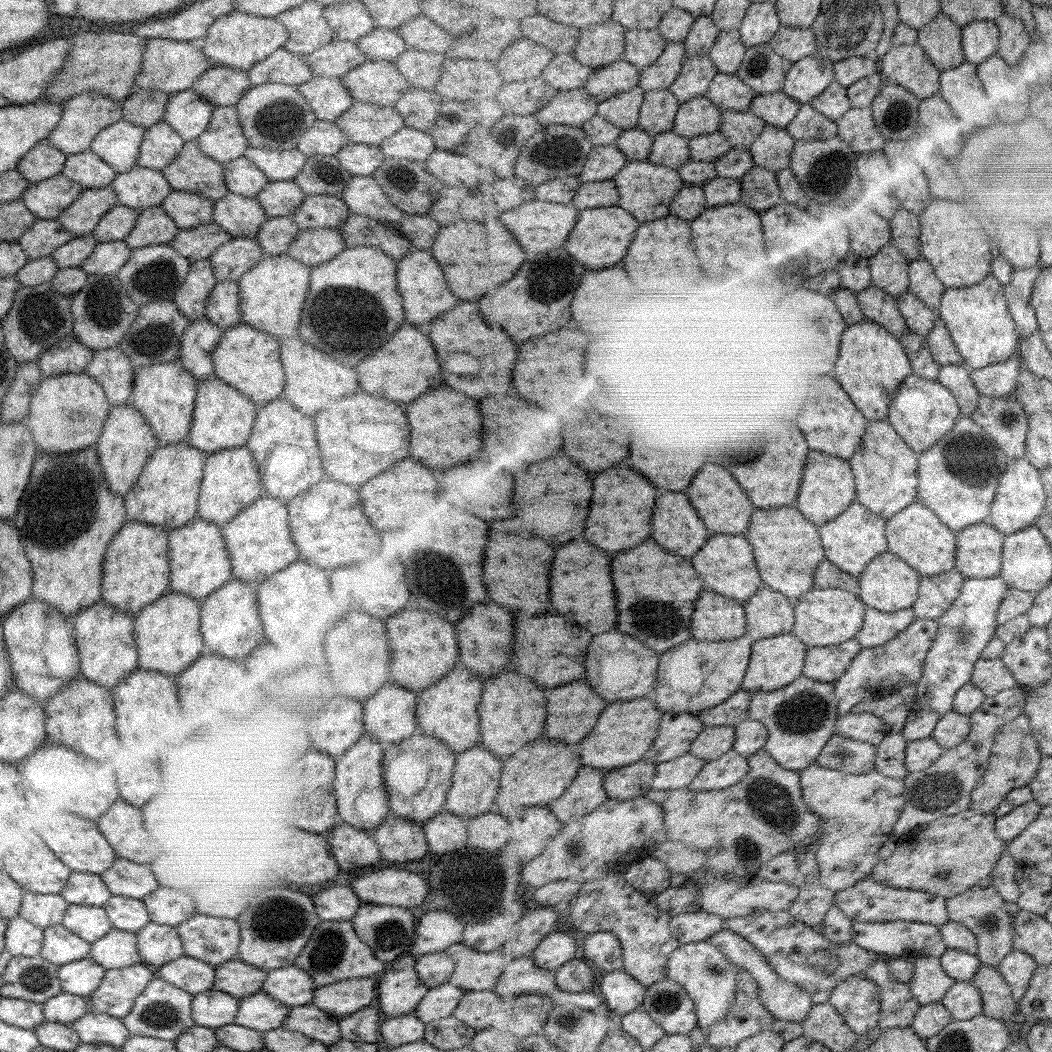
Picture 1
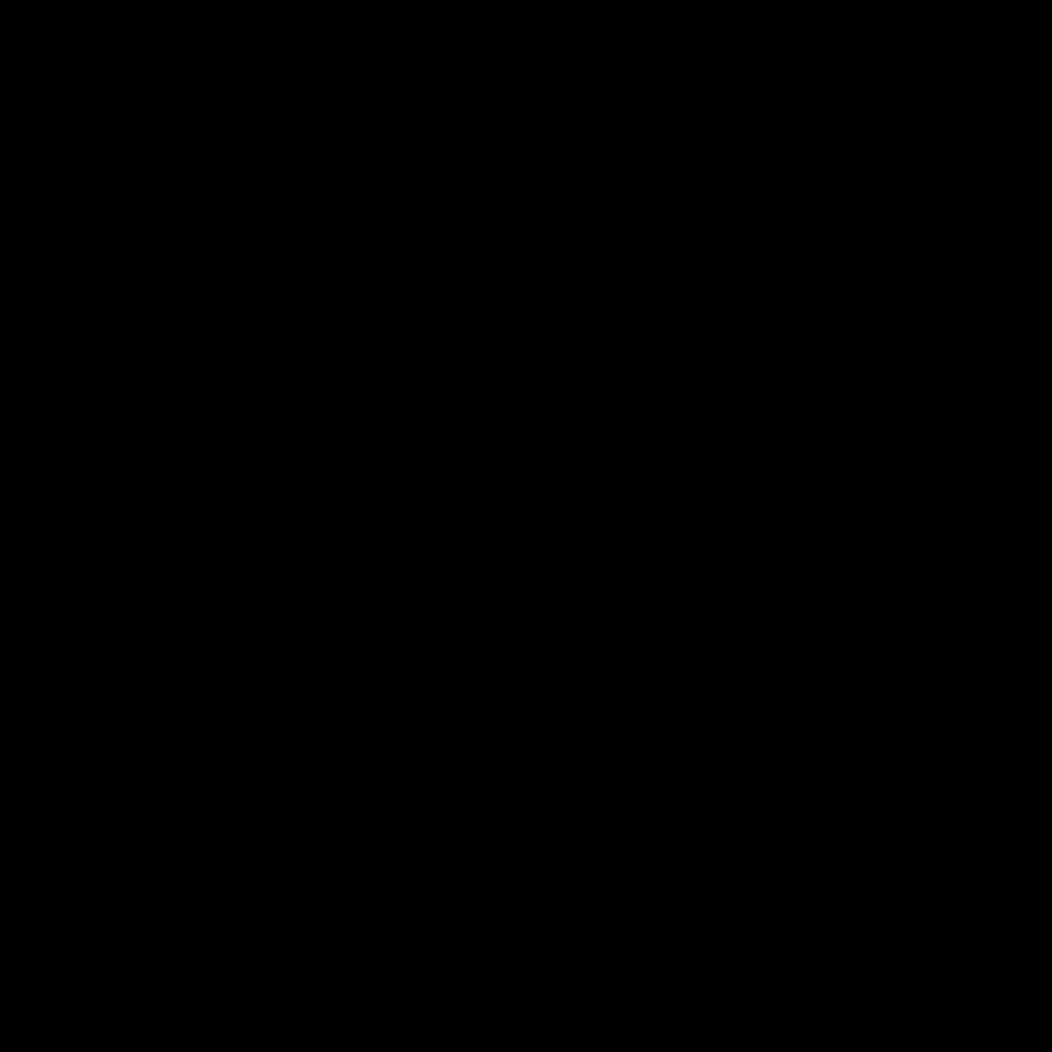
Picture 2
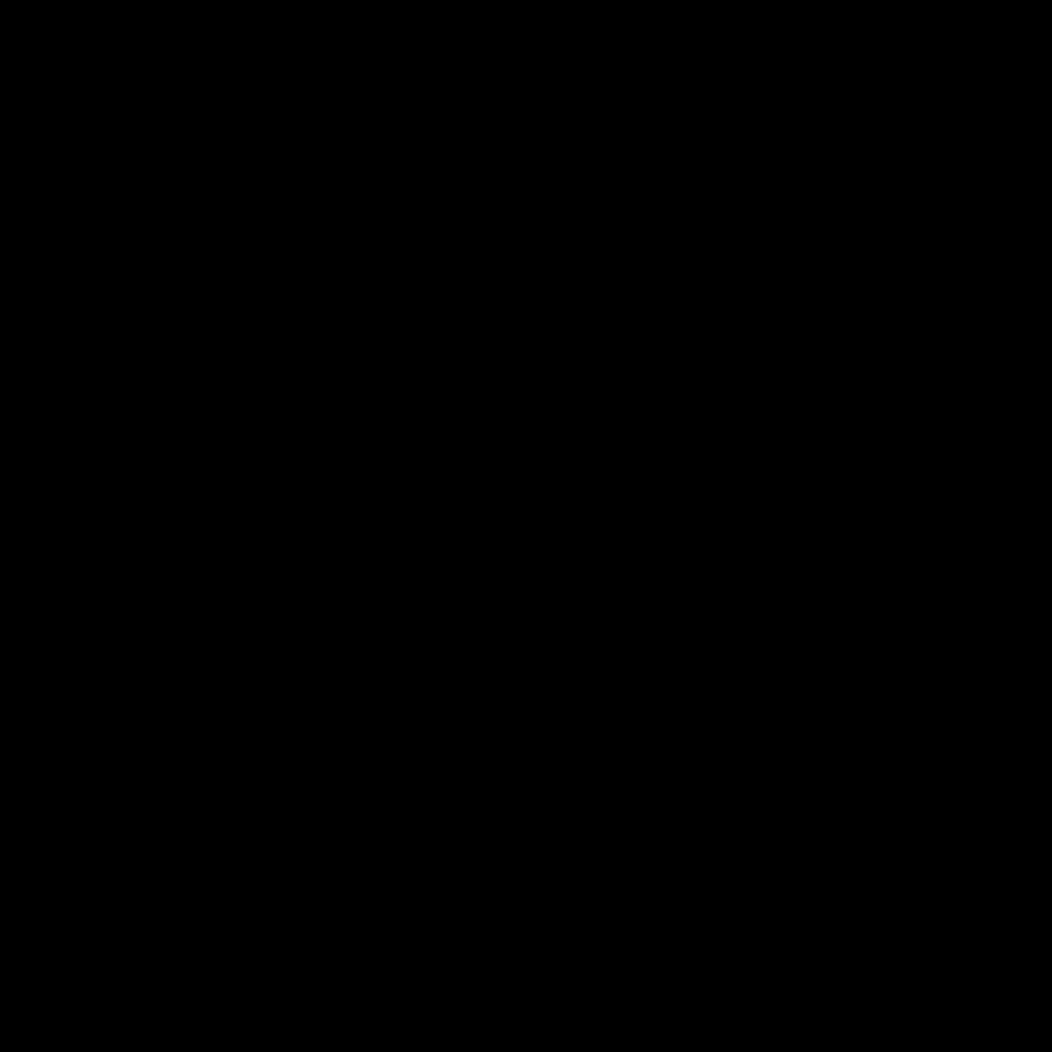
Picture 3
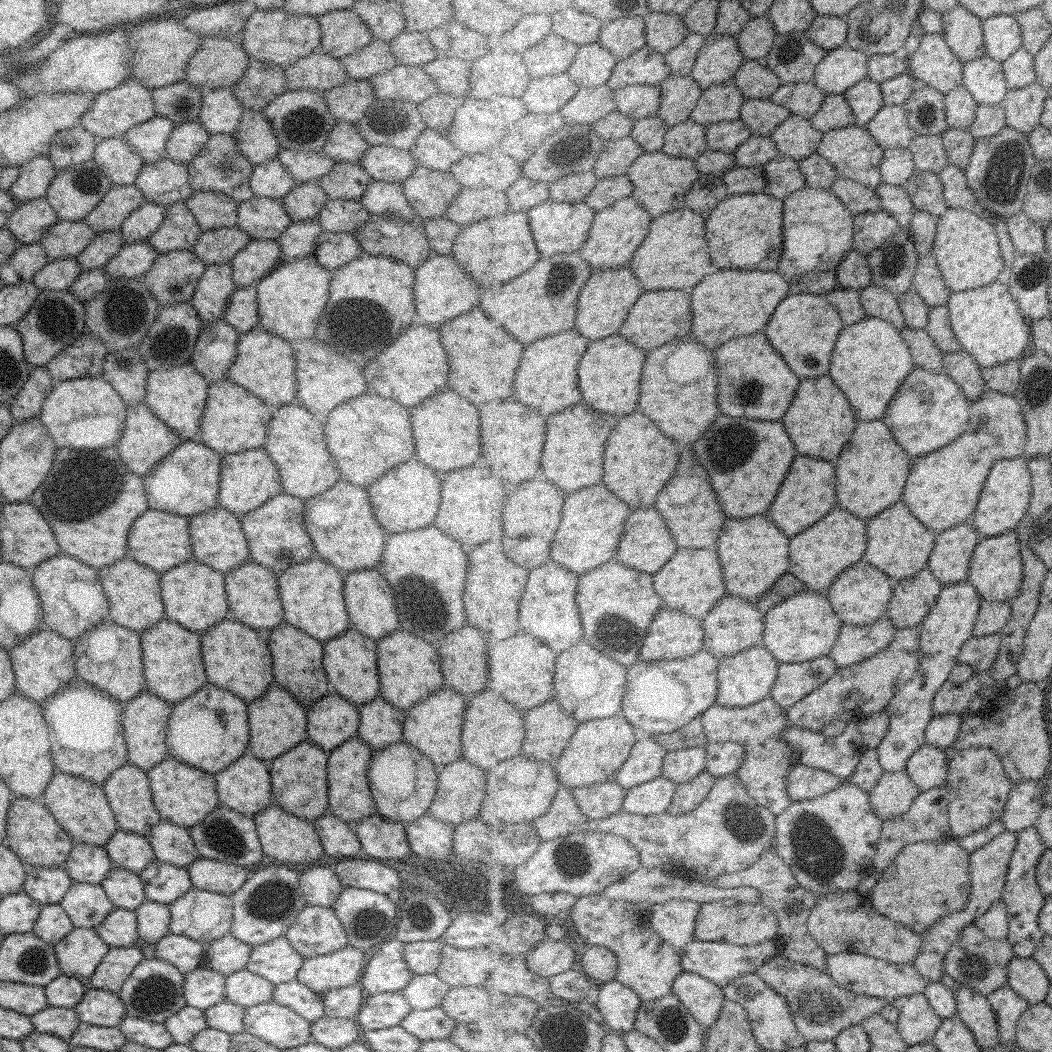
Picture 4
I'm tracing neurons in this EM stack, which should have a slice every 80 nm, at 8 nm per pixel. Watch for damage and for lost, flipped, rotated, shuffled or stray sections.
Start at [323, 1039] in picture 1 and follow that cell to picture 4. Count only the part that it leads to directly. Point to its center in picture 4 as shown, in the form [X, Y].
[294, 996]

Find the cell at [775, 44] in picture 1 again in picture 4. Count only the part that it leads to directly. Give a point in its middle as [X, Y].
[831, 33]

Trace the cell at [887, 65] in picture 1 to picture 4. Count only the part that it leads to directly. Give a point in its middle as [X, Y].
[935, 65]

